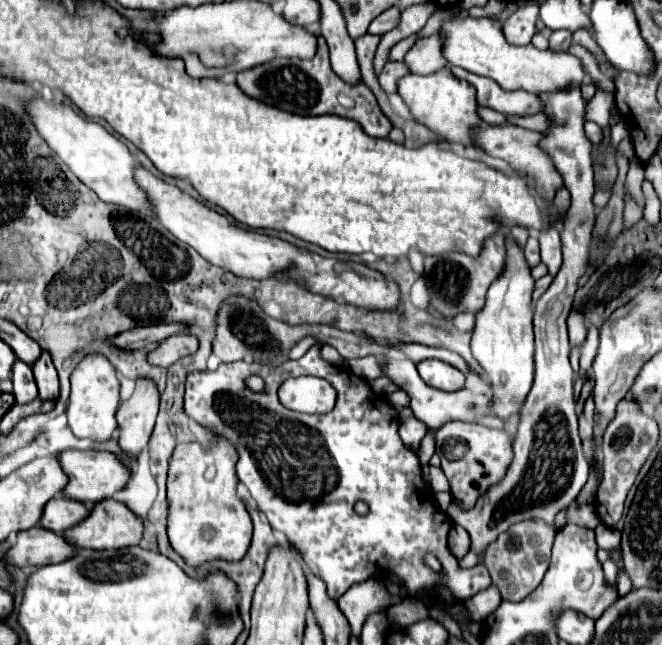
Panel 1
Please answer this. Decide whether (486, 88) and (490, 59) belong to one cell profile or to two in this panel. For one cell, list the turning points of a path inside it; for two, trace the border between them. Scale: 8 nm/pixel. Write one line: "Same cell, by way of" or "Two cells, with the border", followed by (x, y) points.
Two cells, with the border (450, 67), (464, 68), (473, 74), (492, 78), (505, 90), (526, 90), (527, 92), (537, 94)

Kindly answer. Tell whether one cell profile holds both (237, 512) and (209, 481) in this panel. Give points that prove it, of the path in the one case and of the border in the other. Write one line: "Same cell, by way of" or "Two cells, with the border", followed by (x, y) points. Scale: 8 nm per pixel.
Same cell, by way of (226, 499)

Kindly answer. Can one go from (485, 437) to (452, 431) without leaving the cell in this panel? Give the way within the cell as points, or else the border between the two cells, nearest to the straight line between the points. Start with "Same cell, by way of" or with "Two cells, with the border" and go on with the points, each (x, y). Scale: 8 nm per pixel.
Same cell, by way of (476, 439)

